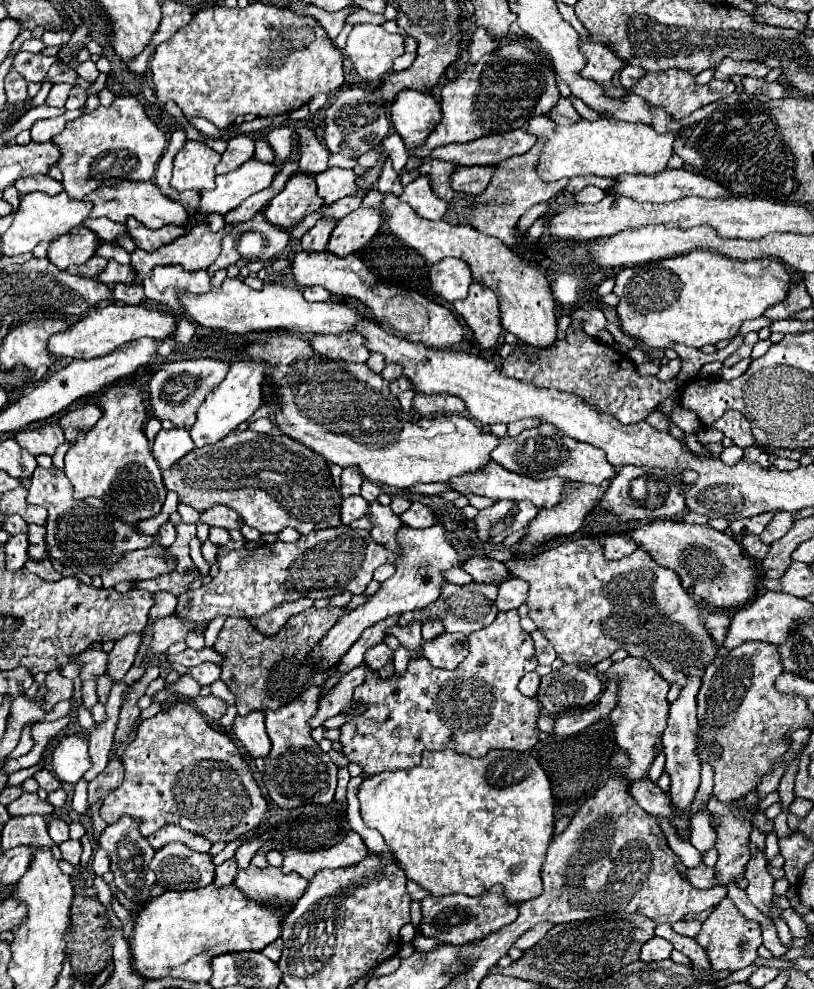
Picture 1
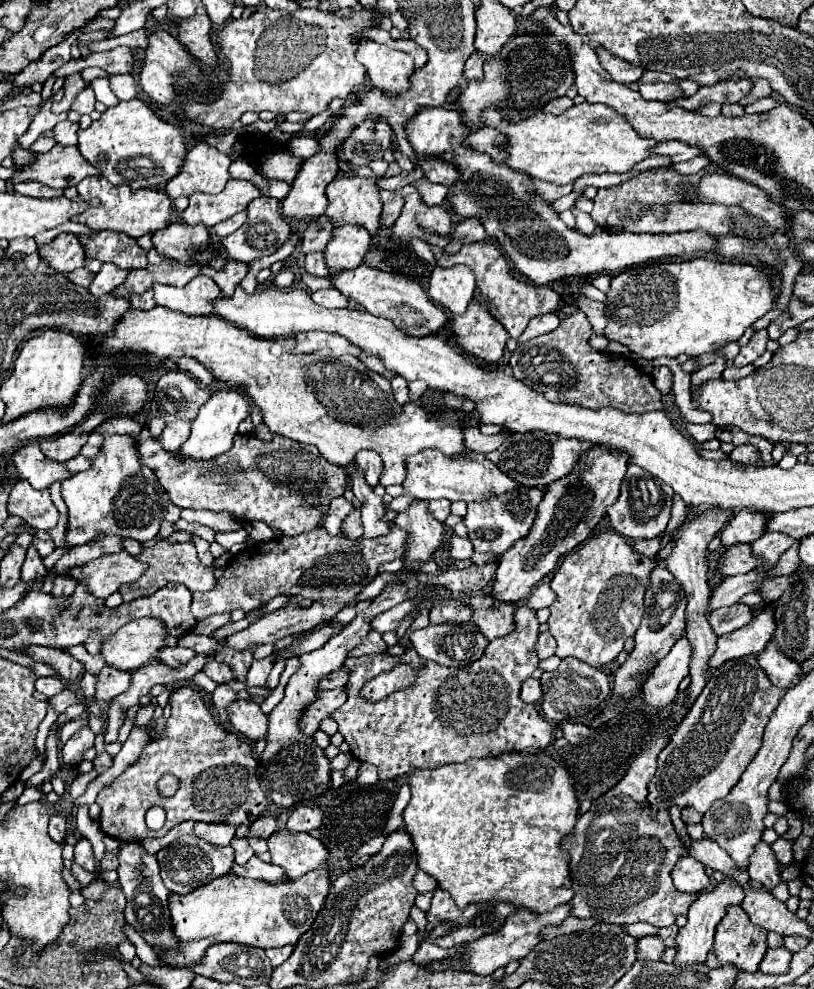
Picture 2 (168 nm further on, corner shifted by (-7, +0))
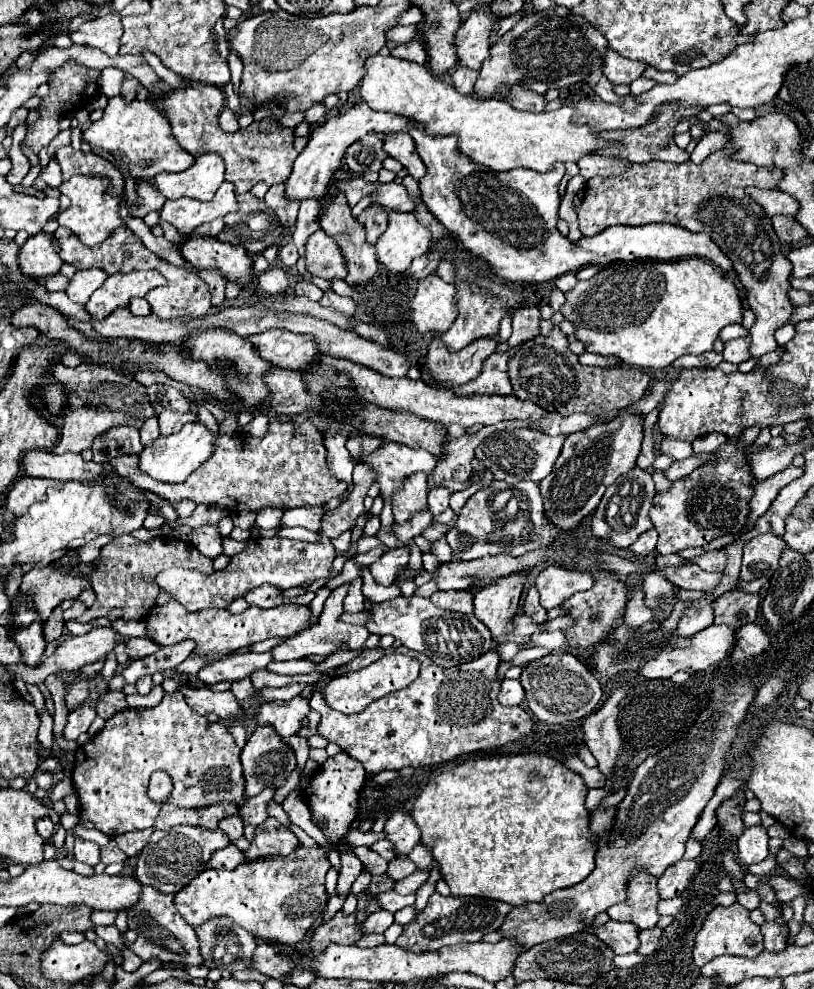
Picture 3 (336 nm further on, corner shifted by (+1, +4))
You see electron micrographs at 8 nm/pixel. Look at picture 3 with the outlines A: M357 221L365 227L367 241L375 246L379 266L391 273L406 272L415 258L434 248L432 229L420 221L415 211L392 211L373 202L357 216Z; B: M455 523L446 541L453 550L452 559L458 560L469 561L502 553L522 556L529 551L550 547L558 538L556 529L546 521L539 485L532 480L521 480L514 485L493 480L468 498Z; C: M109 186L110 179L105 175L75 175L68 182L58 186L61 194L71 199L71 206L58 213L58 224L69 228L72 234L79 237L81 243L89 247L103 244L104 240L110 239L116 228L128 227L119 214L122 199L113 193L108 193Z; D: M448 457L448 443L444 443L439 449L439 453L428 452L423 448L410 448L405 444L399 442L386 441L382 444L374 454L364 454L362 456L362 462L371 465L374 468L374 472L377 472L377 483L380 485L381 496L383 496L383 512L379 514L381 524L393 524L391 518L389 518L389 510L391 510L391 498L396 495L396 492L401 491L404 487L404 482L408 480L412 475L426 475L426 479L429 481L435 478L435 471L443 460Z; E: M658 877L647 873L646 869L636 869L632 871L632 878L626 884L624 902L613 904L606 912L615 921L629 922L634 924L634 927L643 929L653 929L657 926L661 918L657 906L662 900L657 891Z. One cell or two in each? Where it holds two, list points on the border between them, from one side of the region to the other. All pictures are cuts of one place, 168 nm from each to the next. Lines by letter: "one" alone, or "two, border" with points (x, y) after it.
A: two, border (392, 211), (388, 215), (386, 227), (378, 237), (378, 240), (373, 244)
B: one
C: one
D: one
E: one

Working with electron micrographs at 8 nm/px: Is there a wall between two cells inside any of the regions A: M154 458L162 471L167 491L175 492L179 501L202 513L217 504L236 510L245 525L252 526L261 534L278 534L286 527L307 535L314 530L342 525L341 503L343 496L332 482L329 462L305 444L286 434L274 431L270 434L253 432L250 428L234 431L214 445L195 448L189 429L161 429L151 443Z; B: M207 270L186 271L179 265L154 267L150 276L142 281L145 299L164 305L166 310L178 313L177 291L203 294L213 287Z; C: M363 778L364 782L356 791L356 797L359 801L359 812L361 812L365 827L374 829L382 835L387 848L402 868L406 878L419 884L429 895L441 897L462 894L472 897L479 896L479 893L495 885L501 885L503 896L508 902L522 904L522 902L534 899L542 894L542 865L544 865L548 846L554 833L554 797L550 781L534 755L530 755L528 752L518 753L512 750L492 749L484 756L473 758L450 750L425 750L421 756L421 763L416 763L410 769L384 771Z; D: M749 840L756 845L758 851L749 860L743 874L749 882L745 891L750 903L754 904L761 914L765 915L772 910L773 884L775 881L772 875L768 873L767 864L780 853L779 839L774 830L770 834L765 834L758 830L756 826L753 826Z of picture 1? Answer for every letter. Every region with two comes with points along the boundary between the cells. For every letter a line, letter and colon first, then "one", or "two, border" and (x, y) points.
A: two, border (194, 447), (186, 456), (182, 456), (168, 469), (162, 471)
B: one
C: one
D: two, border (767, 834), (763, 841), (764, 848), (762, 850), (767, 863)

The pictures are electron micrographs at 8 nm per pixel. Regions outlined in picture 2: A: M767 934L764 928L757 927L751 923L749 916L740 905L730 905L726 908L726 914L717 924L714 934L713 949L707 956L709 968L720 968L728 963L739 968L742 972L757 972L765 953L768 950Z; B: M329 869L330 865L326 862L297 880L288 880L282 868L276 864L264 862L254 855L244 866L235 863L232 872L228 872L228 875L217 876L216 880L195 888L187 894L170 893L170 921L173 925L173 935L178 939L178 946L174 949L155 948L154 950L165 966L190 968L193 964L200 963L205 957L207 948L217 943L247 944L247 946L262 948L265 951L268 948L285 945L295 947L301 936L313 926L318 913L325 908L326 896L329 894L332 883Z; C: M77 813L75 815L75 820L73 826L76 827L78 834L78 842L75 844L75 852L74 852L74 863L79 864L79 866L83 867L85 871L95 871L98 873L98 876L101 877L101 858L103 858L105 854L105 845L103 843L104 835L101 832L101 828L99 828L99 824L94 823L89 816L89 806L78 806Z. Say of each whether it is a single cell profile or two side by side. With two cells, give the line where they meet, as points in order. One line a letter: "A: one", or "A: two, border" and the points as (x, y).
A: one
B: two, border (232, 872), (242, 877), (256, 880), (264, 879), (270, 882), (287, 879)
C: two, border (78, 836), (85, 837), (90, 843), (93, 852), (92, 856), (96, 864), (95, 870)

